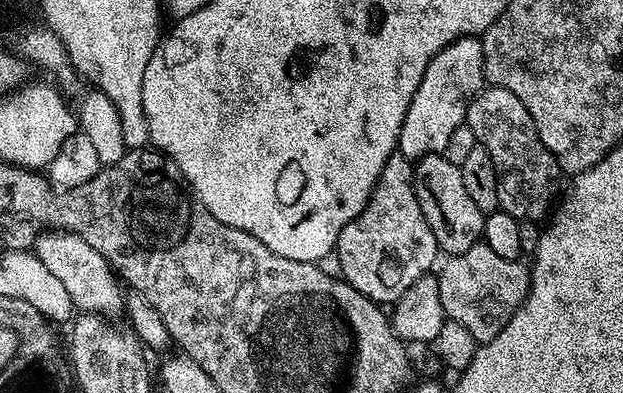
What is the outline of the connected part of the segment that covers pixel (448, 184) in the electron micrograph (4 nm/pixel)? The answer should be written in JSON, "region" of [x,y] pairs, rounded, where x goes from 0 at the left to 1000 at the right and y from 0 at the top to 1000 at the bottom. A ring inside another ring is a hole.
{"region":[[[713,389],[681,392],[663,412],[663,476],[673,529],[701,613],[703,639],[721,651],[742,646],[774,613],[778,542],[762,522],[762,509],[756,509],[750,478],[743,478],[738,422],[724,417]]]}

